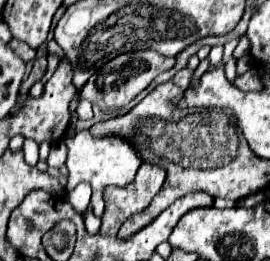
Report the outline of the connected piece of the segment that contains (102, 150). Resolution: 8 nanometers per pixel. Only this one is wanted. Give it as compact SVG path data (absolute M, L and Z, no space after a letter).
M80 131L74 137L68 137L66 147L68 147L66 167L70 171L70 177L68 177L68 185L64 187L64 191L68 193L80 181L88 181L92 185L92 213L96 217L102 217L102 213L104 213L104 199L102 199L104 187L106 185L126 187L128 183L132 183L134 175L136 175L136 169L142 165L140 155L134 151L134 147L130 143L126 143L120 137L102 137L102 139L98 139L98 137L92 137L88 131Z

